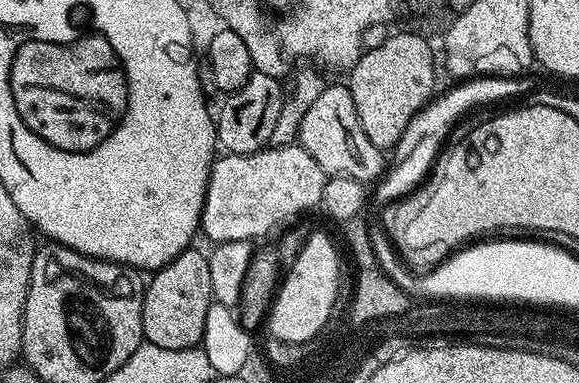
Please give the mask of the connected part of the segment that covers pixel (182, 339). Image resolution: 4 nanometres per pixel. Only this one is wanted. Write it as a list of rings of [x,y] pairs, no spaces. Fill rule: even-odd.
[[[197,247],[183,250],[171,263],[148,278],[143,299],[145,341],[171,351],[198,348],[205,340],[207,311],[214,304],[208,256],[200,253]]]

